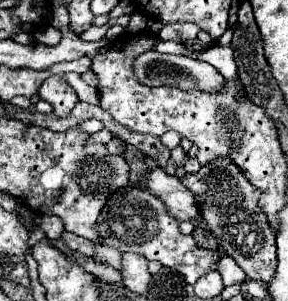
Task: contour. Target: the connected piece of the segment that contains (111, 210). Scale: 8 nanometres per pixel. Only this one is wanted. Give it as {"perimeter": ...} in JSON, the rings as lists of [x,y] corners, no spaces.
{"perimeter":[[[126,187],[116,191],[108,199],[108,205],[104,207],[96,227],[106,245],[116,247],[122,253],[142,253],[148,261],[160,261],[162,265],[178,271],[190,285],[194,285],[202,275],[216,271],[218,259],[222,257],[220,251],[198,247],[192,235],[182,235],[178,221],[168,215],[164,203],[140,187]]]}

